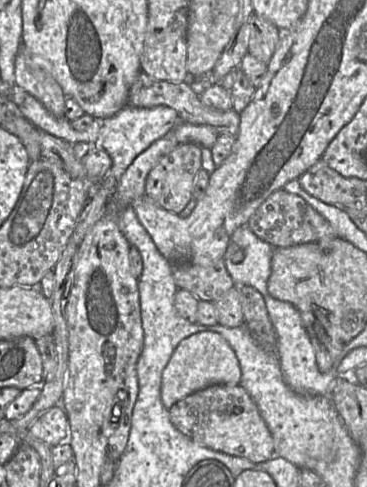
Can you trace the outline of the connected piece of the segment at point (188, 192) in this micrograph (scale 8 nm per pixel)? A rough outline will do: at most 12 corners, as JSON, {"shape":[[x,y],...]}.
{"shape":[[179,144],[147,175],[145,196],[179,214],[192,199],[202,148]]}

